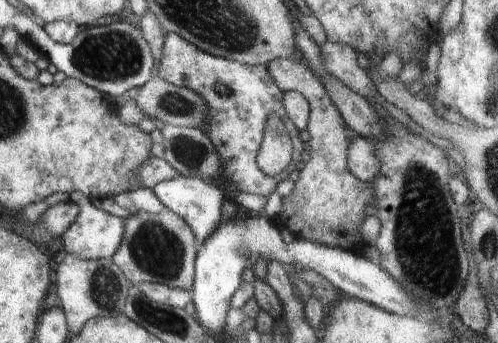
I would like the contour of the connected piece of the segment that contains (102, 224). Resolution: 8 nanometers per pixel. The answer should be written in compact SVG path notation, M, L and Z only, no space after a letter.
M72 192L70 200L79 205L79 214L75 222L61 236L67 254L77 256L81 260L109 260L113 258L119 248L121 238L123 238L123 219L96 208L92 201L87 196L83 196L81 192Z

